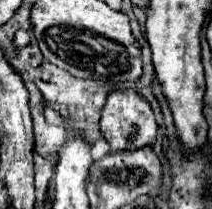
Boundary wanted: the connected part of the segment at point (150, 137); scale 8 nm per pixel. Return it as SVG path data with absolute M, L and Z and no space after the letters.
M133 89L113 91L107 95L107 103L101 111L101 133L109 143L109 153L123 153L147 147L157 137L157 121L151 105Z

